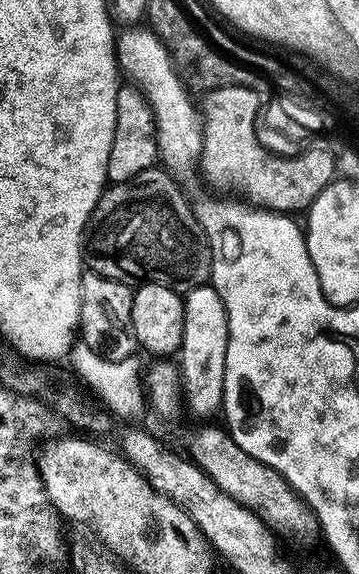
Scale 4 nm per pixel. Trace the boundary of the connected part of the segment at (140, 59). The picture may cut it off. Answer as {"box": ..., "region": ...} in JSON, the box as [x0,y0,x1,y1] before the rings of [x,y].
{"box":[115,29,203,159],"region":[[[125,29],[116,36],[115,54],[122,72],[133,77],[132,82],[143,92],[157,122],[157,150],[160,158],[173,159],[176,155],[196,156],[201,149],[203,123],[198,108],[192,103],[190,92],[177,76],[169,51],[152,30]]]}

